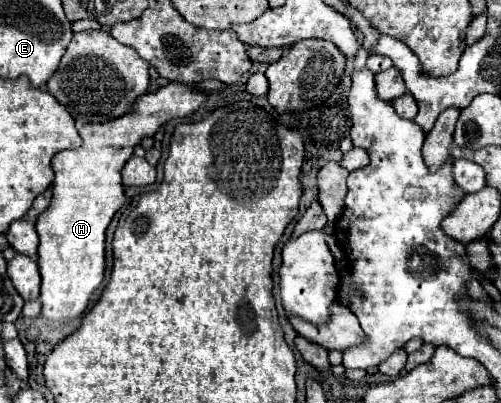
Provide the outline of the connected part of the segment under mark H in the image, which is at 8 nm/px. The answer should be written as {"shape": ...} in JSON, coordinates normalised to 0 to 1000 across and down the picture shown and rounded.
{"shape":[[[339,203],[311,228],[291,228],[279,238],[279,248],[267,248],[267,268],[251,278],[251,288],[240,288],[236,298],[220,298],[208,308],[168,308],[160,318],[160,337],[168,357],[152,372],[124,372],[104,392],[104,422],[112,432],[112,447],[104,457],[104,506],[92,526],[76,536],[72,571],[80,586],[80,610],[76,610],[76,660],[84,680],[84,720],[80,720],[80,744],[84,744],[84,789],[96,804],[120,804],[136,799],[148,789],[160,789],[172,764],[184,725],[204,705],[208,695],[208,581],[212,566],[224,546],[224,536],[244,516],[251,481],[240,452],[240,422],[255,387],[267,382],[267,367],[279,357],[283,342],[307,337],[331,303],[347,293],[371,293],[383,288],[403,253],[415,238],[399,223],[391,223],[387,208],[359,208],[359,203]]]}

